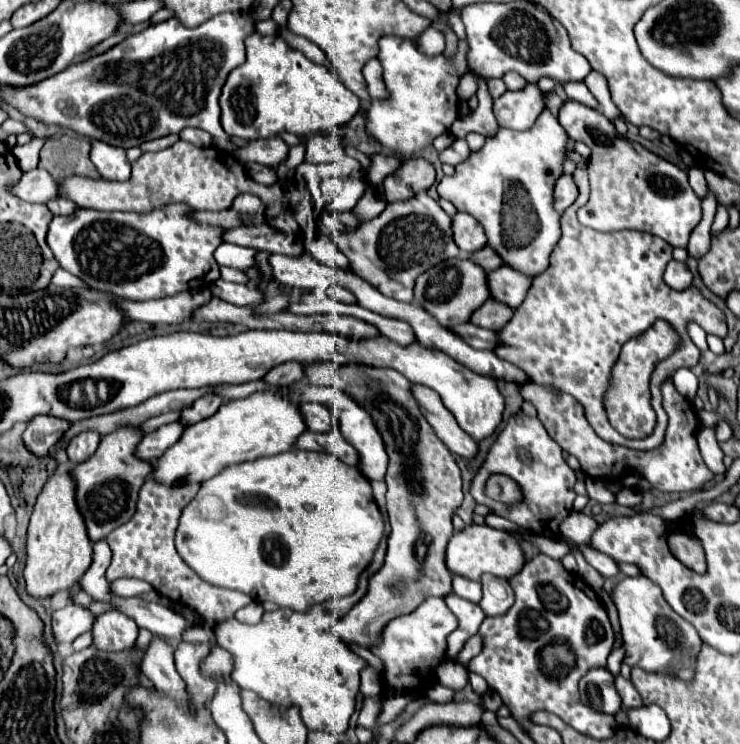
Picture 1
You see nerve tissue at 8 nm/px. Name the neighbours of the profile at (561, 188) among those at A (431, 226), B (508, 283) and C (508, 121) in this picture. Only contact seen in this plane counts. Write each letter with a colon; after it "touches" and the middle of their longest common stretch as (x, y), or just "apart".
A: apart
B: apart
C: apart

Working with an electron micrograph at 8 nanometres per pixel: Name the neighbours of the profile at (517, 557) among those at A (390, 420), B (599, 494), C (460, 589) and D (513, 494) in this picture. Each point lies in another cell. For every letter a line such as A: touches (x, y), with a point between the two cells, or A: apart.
A: touches (445, 554)
B: apart
C: touches (466, 577)
D: apart

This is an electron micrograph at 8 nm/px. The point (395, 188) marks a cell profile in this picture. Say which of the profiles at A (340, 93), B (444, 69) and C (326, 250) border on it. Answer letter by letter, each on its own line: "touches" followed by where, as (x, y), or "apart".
A: apart
B: touches (411, 157)
C: apart

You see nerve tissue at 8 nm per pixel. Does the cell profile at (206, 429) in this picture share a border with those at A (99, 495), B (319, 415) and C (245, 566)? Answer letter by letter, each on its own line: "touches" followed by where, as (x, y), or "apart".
A: touches (150, 473)
B: touches (301, 417)
C: touches (246, 461)

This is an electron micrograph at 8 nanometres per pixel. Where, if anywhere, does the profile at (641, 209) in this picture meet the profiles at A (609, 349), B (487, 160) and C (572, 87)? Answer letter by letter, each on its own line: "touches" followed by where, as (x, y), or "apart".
A: touches (613, 230)
B: touches (562, 127)
C: touches (583, 103)

